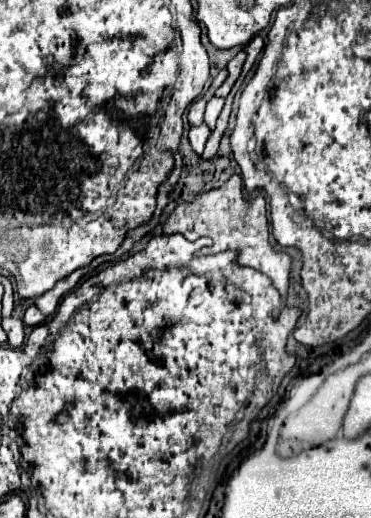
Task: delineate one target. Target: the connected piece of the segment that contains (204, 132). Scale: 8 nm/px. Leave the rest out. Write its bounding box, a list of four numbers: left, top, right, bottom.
[188,123,210,155]

